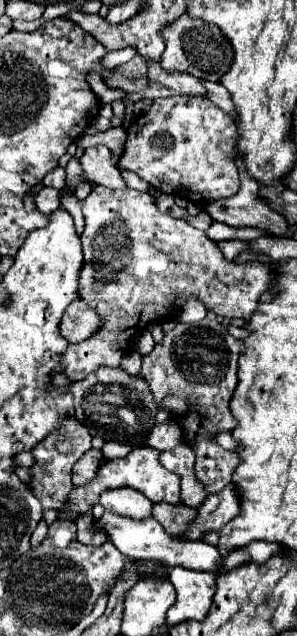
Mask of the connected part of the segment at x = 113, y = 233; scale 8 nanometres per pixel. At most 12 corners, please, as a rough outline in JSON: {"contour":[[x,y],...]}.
{"contour":[[94,185],[80,297],[106,323],[82,381],[198,295],[248,319],[274,277],[226,261],[150,193]]}

